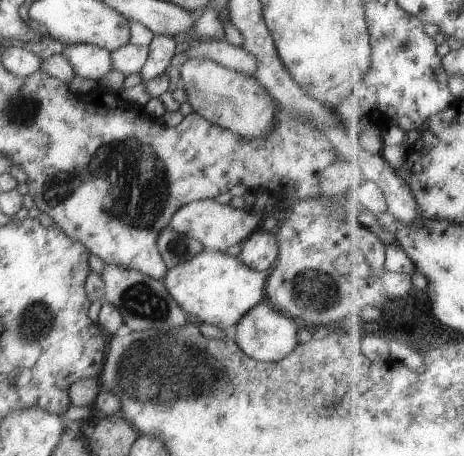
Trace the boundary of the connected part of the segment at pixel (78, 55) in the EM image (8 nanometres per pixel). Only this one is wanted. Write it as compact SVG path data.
M68 44L63 48L63 55L72 65L72 70L82 78L95 80L97 83L112 70L112 57L108 49L92 44Z

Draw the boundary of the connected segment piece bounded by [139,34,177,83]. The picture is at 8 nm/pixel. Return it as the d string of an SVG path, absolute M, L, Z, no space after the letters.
M166 34L153 35L152 42L149 44L149 56L144 66L139 70L143 83L150 82L153 78L166 72L171 60L176 55L174 49L177 42L172 36Z

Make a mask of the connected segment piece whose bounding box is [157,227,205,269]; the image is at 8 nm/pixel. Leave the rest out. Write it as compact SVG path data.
M168 227L160 232L157 243L158 250L169 269L192 260L205 248L198 240L190 238L186 234L180 234L176 230L170 230Z

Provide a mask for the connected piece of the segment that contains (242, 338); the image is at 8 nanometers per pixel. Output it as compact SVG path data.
M262 301L260 304L256 304L250 312L246 312L242 316L242 320L236 324L234 340L236 340L238 348L248 356L260 362L278 362L298 345L296 333L300 325L297 320L286 316L282 311L270 308L265 301Z

